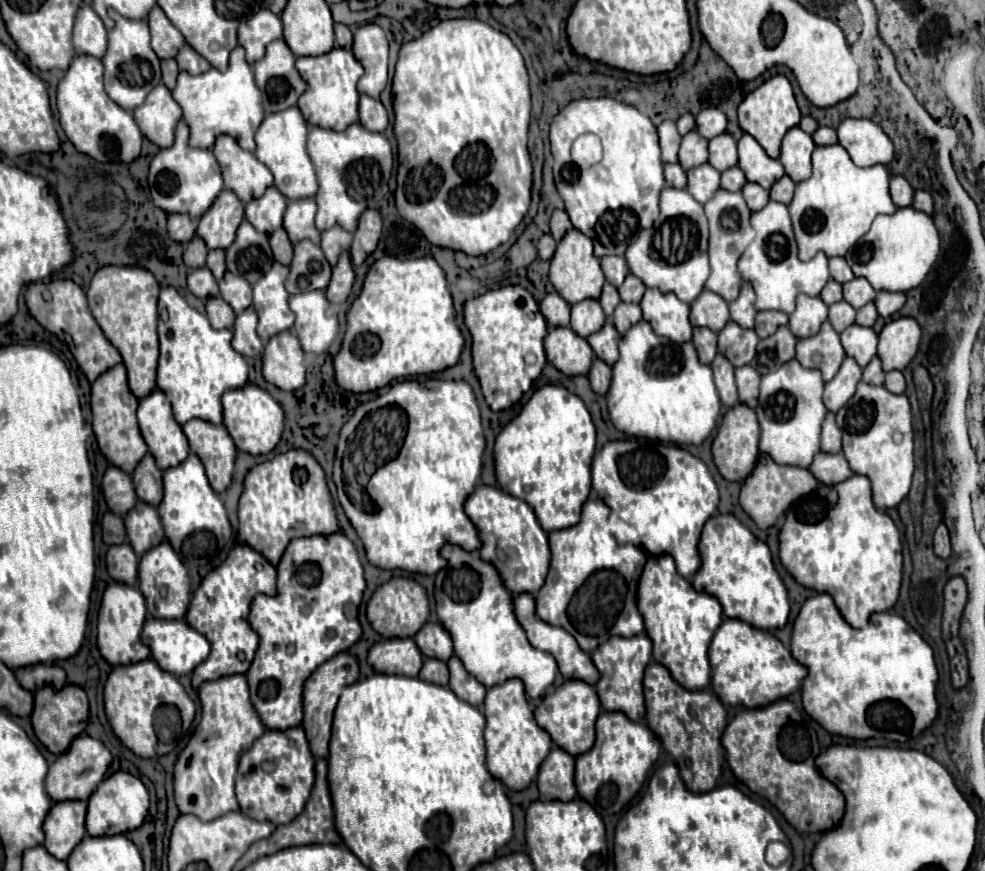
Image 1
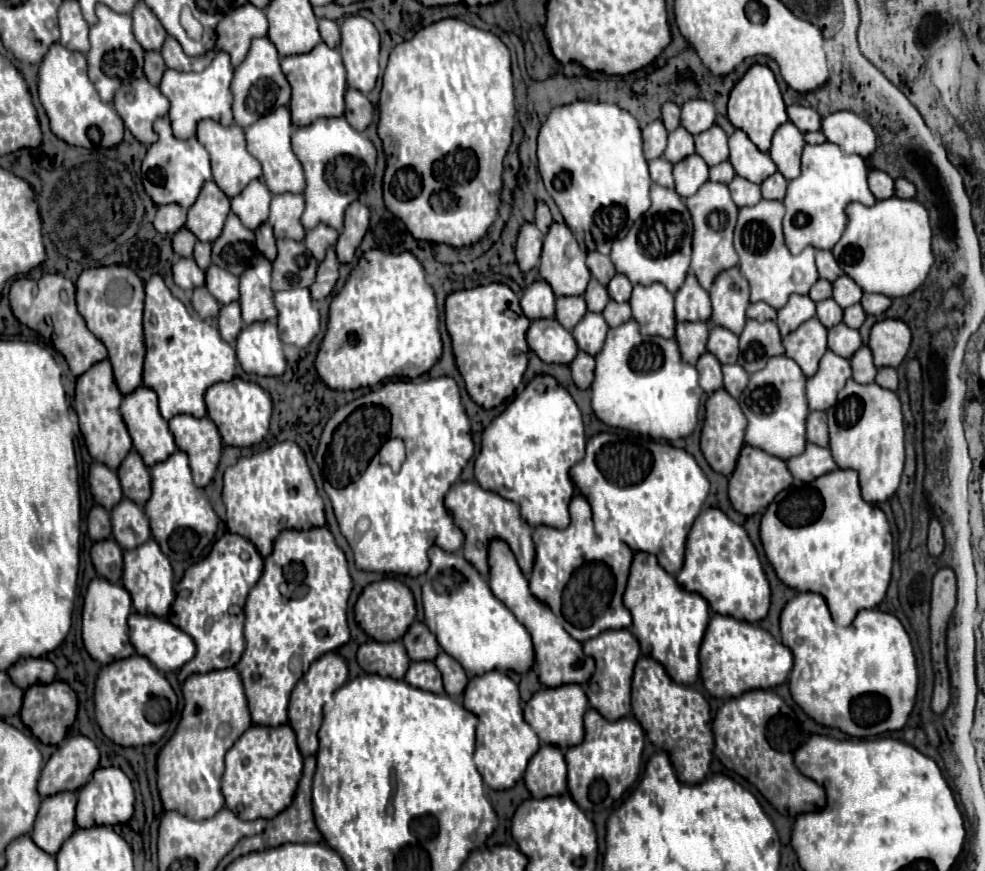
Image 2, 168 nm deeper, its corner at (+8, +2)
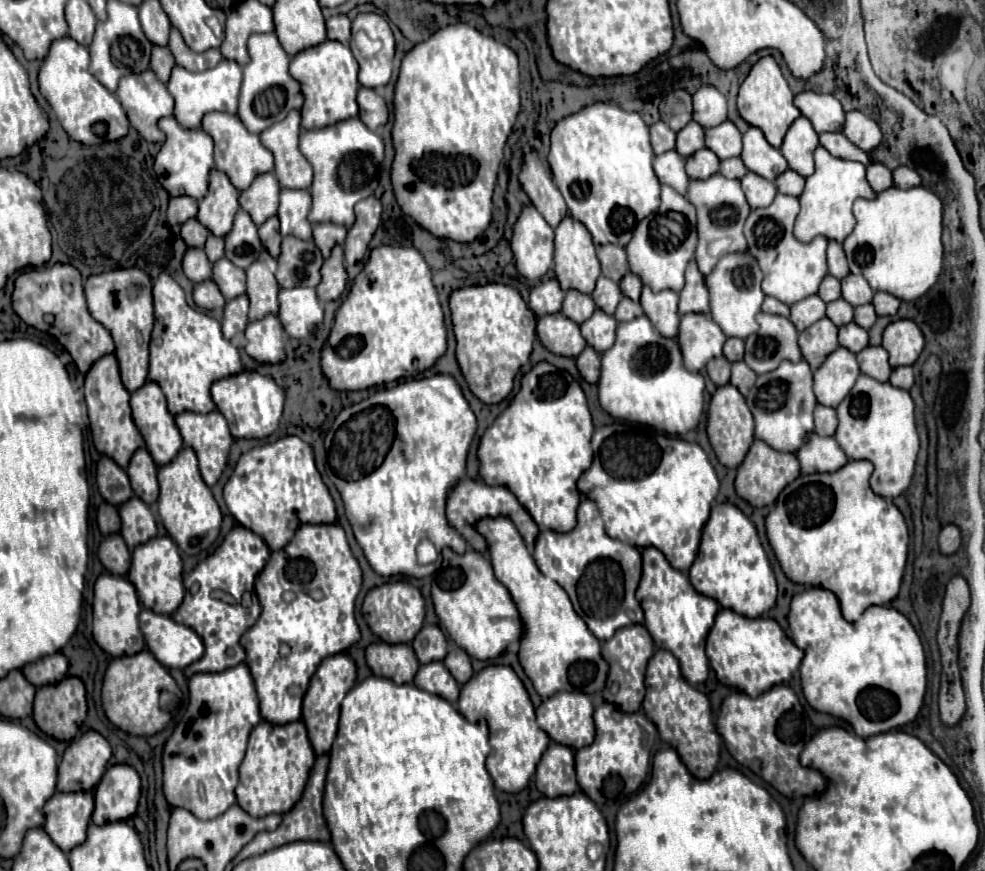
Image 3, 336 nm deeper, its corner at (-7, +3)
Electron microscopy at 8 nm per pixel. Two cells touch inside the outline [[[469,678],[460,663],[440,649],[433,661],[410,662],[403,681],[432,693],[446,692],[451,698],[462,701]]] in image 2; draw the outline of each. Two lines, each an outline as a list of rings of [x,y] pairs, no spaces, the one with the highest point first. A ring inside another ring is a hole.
[[[439,650],[437,657],[433,660],[436,668],[442,674],[444,691],[453,699],[462,701],[464,690],[467,689],[469,674],[460,666],[458,661],[448,656],[444,650]]]
[[[433,661],[410,662],[403,681],[413,686],[419,686],[420,689],[431,690],[432,693],[445,693],[442,674]]]

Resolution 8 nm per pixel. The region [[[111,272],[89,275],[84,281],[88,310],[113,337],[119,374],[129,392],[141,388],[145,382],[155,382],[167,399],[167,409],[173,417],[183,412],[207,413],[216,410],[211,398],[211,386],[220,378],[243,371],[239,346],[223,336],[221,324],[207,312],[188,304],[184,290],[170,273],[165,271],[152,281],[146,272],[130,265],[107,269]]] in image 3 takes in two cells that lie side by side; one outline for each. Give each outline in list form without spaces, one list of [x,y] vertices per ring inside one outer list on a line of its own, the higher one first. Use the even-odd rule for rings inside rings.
[[[130,265],[107,269],[111,272],[89,275],[84,281],[88,310],[113,337],[119,374],[129,392],[141,388],[147,381],[149,345],[154,327],[152,279],[146,272]]]
[[[165,271],[152,281],[154,327],[149,345],[147,381],[155,382],[167,399],[173,417],[183,412],[207,413],[216,410],[211,386],[220,378],[243,371],[239,346],[223,336],[221,324],[207,312],[188,304],[184,290]]]

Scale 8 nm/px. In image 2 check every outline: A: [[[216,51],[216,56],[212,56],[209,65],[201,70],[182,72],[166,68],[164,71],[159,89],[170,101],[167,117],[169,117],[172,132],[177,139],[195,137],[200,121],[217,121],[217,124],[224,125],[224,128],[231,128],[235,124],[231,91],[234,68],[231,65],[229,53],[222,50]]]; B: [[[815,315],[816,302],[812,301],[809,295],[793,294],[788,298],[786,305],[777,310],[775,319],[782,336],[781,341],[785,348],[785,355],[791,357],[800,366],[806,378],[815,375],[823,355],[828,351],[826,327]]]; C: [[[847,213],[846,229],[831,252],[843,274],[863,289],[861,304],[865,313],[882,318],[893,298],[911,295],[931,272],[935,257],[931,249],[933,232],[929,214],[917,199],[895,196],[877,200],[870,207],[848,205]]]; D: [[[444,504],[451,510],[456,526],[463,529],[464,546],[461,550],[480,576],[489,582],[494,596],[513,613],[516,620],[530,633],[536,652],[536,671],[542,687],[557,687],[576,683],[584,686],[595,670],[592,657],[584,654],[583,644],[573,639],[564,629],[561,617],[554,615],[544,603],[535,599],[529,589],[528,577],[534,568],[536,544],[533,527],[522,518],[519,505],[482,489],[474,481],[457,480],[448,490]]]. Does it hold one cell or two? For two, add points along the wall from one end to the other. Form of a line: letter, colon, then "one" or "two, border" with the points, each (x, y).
A: one
B: two, border (815, 316), (808, 318), (782, 337)
C: two, border (863, 292), (879, 292), (892, 298)
D: two, border (527, 577), (520, 571), (508, 546), (497, 539), (490, 546), (487, 556), (488, 580)

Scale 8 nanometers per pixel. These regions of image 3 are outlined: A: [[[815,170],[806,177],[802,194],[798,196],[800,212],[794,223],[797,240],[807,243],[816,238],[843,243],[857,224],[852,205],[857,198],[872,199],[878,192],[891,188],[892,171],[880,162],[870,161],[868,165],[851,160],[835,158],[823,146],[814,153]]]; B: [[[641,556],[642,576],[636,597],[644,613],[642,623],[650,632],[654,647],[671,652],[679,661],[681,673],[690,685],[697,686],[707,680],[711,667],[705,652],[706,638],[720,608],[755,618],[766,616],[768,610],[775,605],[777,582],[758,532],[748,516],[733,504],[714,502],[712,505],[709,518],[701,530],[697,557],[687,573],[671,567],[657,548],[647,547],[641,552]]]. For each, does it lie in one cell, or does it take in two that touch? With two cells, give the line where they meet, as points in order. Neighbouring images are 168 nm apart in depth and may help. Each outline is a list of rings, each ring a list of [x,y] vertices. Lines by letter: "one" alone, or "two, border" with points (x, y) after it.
A: two, border (866, 165), (864, 176), (868, 185), (875, 193)
B: two, border (687, 573), (691, 585), (700, 593), (711, 597), (721, 607)

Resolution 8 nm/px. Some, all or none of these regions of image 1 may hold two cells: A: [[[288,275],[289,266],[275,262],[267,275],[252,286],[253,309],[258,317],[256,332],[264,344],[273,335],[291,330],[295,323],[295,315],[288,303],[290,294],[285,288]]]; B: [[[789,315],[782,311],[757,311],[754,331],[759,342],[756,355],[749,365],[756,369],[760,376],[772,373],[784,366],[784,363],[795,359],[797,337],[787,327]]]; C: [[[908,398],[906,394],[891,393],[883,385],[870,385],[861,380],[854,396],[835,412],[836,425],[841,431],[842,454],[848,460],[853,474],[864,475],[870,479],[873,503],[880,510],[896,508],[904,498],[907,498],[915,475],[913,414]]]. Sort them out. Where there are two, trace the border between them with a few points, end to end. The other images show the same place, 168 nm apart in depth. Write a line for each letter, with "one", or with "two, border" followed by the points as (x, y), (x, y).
A: one
B: two, border (786, 326), (780, 326), (768, 336), (759, 339)
C: one

